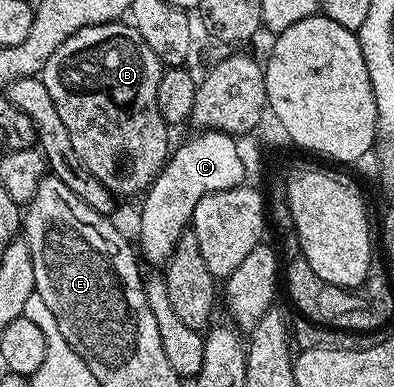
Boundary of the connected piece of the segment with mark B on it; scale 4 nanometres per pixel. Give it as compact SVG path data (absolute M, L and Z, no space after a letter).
M127 22L94 24L77 30L77 34L73 34L68 40L61 42L61 46L57 46L57 50L53 50L53 54L43 67L41 73L43 85L45 90L49 90L49 98L53 98L53 106L57 106L57 118L61 118L61 122L65 122L65 130L69 130L69 142L73 142L73 150L77 150L77 158L83 163L83 167L89 170L89 174L93 174L93 178L97 178L97 182L104 184L116 197L135 195L138 197L140 194L146 193L158 178L159 171L167 164L168 155L172 151L173 143L171 144L171 136L167 133L169 125L161 114L157 102L157 90L164 71L165 65L153 50L153 46L149 46L149 42L145 42L145 38L138 30Z

